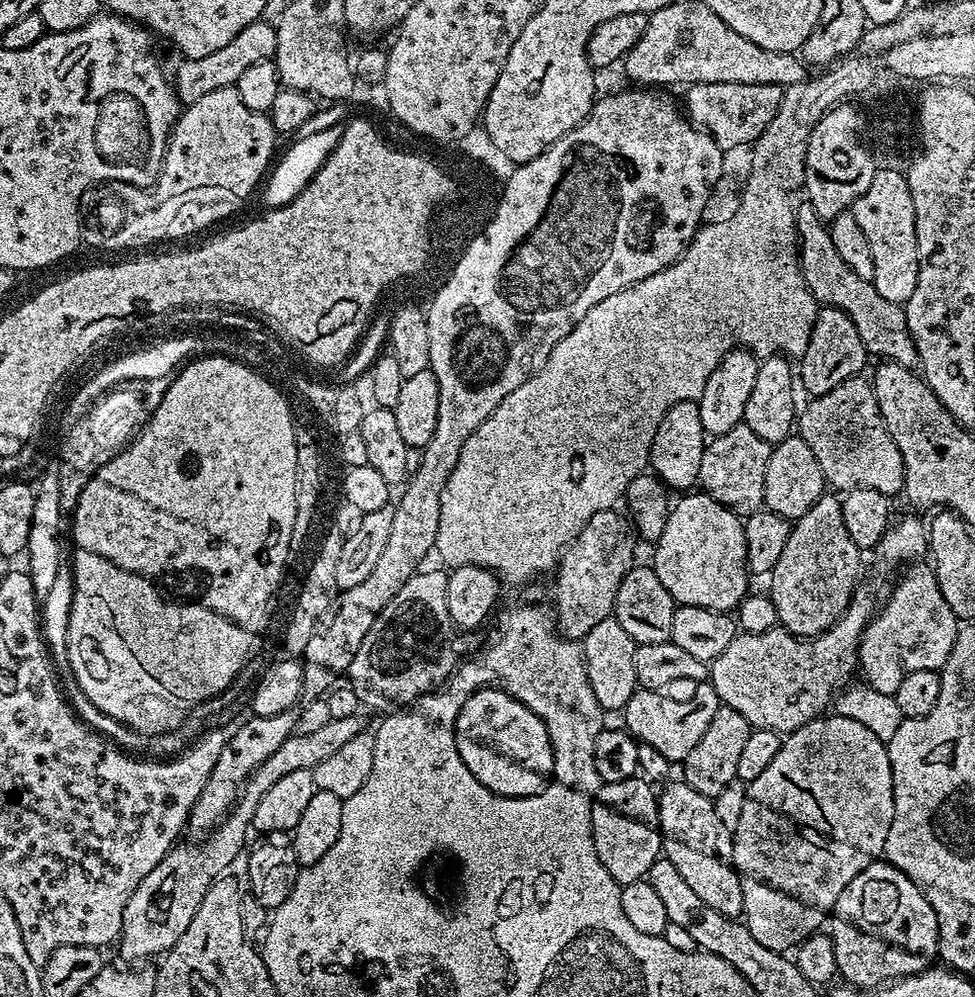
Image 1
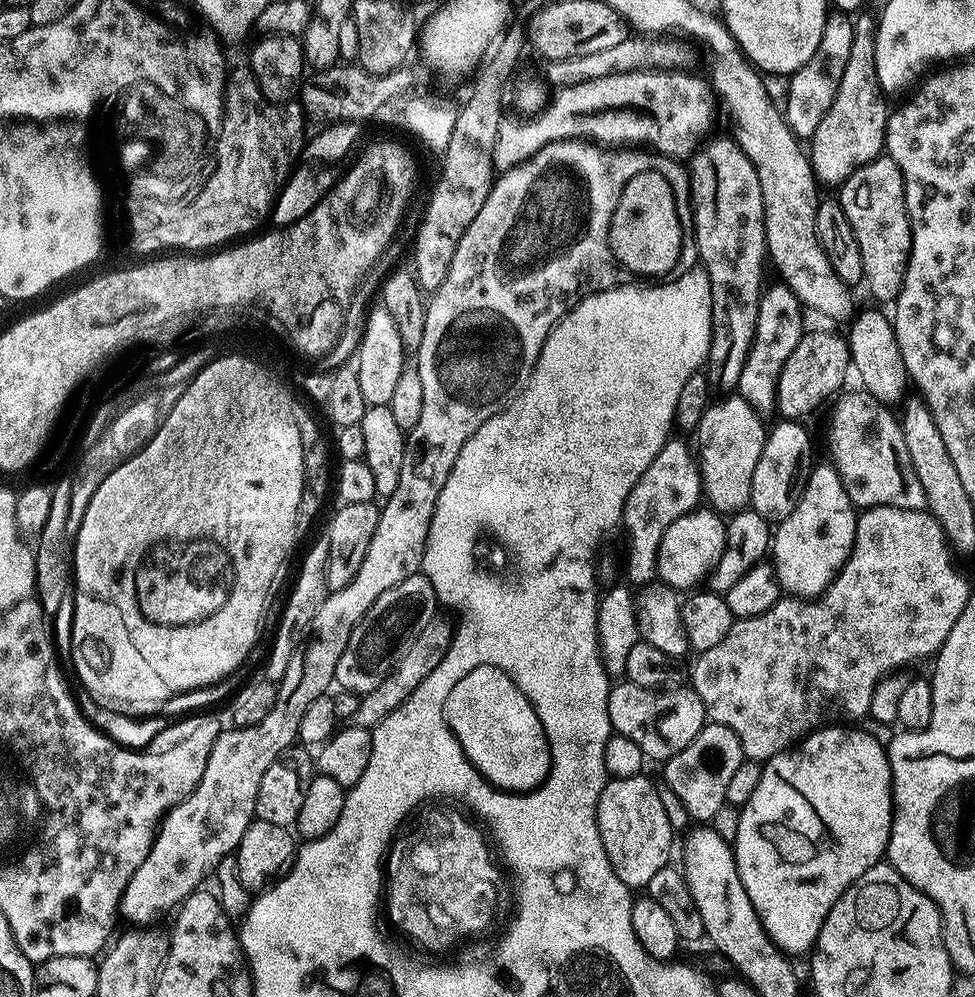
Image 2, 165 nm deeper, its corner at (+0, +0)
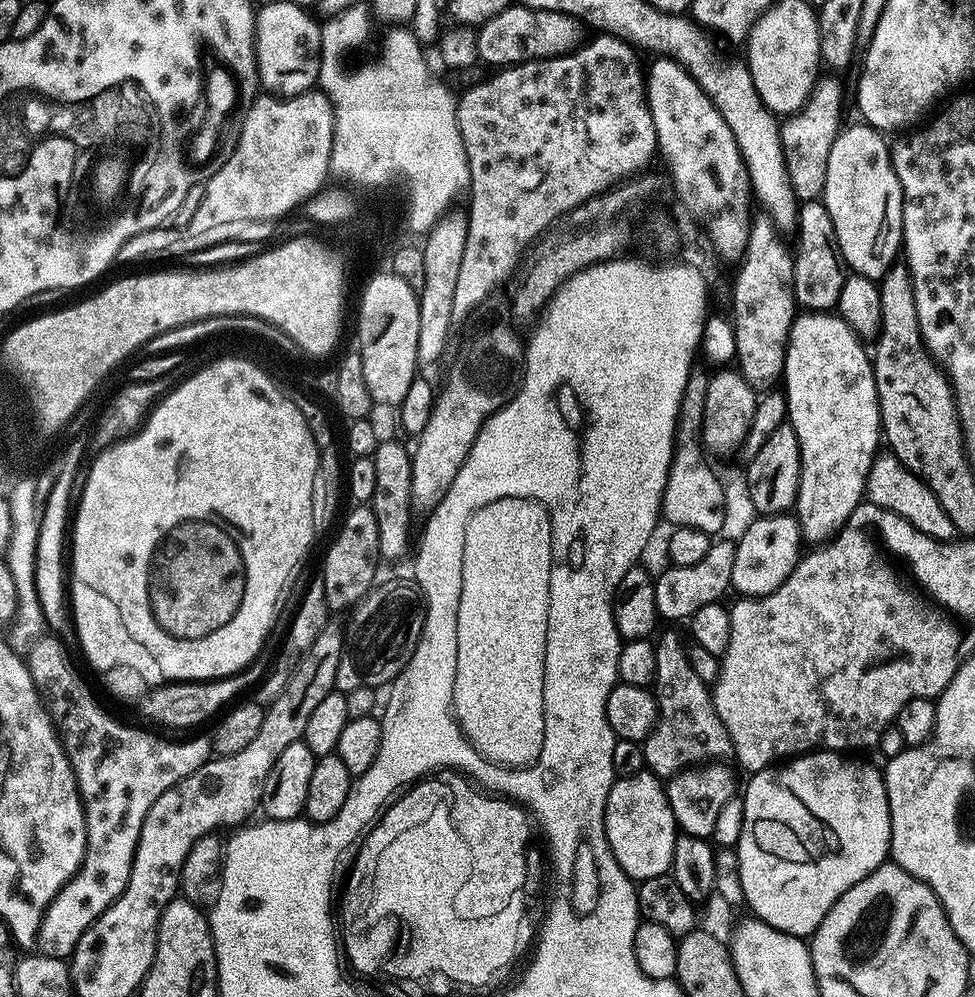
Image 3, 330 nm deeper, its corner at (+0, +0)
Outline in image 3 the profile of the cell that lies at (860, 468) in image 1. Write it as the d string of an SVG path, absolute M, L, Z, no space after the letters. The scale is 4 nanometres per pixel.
M891 450L881 451L873 460L872 469L868 472L866 500L869 504L876 504L879 508L885 508L906 518L927 536L949 540L957 535L956 528L950 522L946 510L942 510L938 498L928 489L923 479L915 476Z

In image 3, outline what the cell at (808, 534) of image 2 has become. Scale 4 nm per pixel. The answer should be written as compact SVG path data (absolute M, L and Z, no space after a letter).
M800 314L797 315L796 321L792 323L792 330L788 335L788 352L784 355L784 374L783 379L785 381L788 380L788 388L786 387L786 399L788 402L788 415L786 417L787 423L792 425L792 429L796 432L796 437L798 438L798 446L800 447L800 489L798 490L798 494L796 495L796 502L794 505L795 515L798 517L800 521L800 530L805 541L808 540L820 540L816 542L827 542L832 539L833 536L836 535L837 532L840 531L841 528L844 527L844 523L848 521L850 518L850 514L855 510L856 507L865 499L866 496L866 485L868 483L868 472L872 469L872 462L876 458L878 454L878 447L876 446L881 444L882 442L882 425L880 423L880 400L876 396L876 377L874 375L874 364L870 359L870 352L864 349L865 341L861 339L861 337L857 336L856 331L847 324L844 319L842 319L839 315L836 314Z

